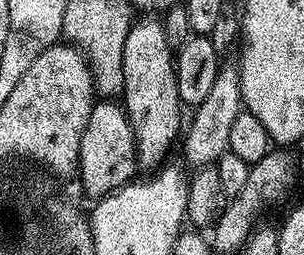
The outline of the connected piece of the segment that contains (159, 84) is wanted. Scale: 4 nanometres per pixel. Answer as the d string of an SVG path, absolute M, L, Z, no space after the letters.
M153 16L142 18L145 18L142 22L132 23L123 49L123 105L137 141L138 163L157 168L168 159L165 157L173 141L177 142L182 133L183 103L177 87L175 52L167 44L164 25Z

